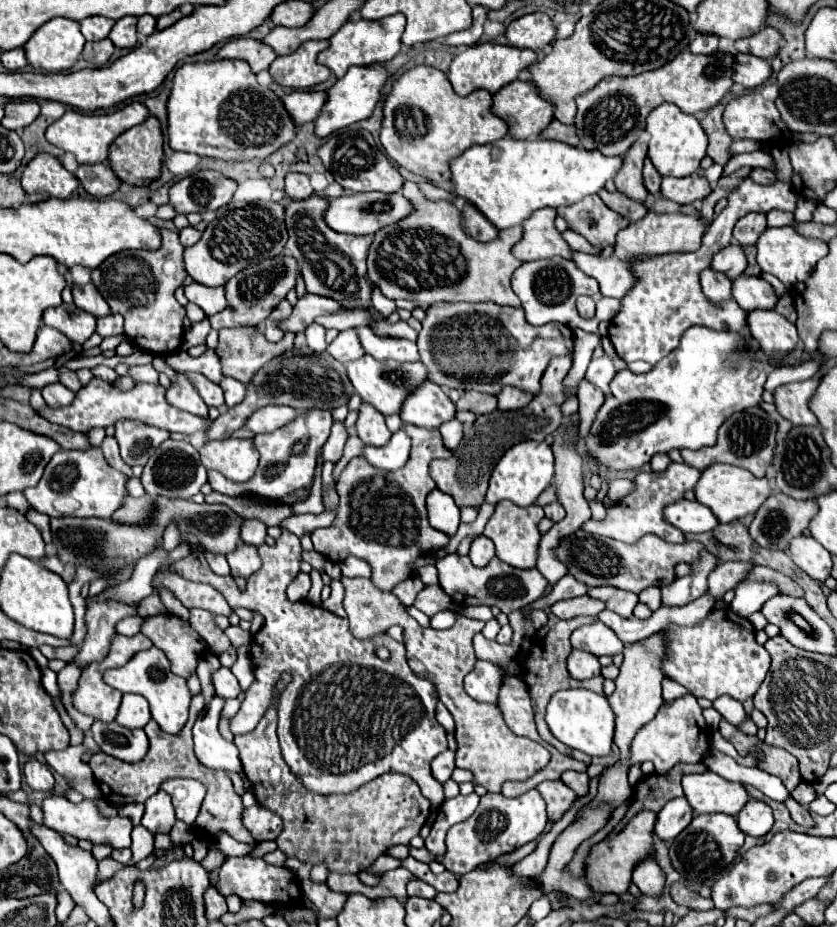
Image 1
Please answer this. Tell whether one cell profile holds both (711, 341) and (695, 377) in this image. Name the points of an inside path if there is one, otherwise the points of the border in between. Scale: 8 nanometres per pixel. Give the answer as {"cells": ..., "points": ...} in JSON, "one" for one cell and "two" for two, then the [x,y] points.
{"cells":"one","points":[[690,378]]}

